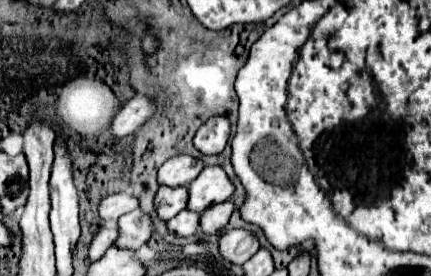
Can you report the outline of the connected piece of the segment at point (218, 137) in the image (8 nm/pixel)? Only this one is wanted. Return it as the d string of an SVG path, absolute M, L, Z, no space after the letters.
M214 115L196 131L194 145L206 155L214 155L224 149L228 137L230 137L230 121L224 115L222 117Z

